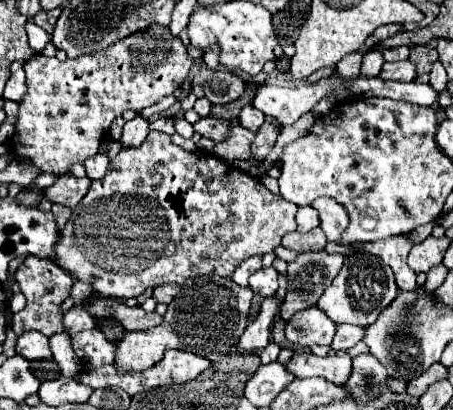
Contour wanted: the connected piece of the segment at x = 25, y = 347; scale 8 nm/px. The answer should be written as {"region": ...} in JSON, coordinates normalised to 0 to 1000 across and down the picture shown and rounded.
{"region":[[[60,807],[38,827],[38,861],[64,880],[113,876],[117,866],[108,851],[108,827],[86,807]]]}

